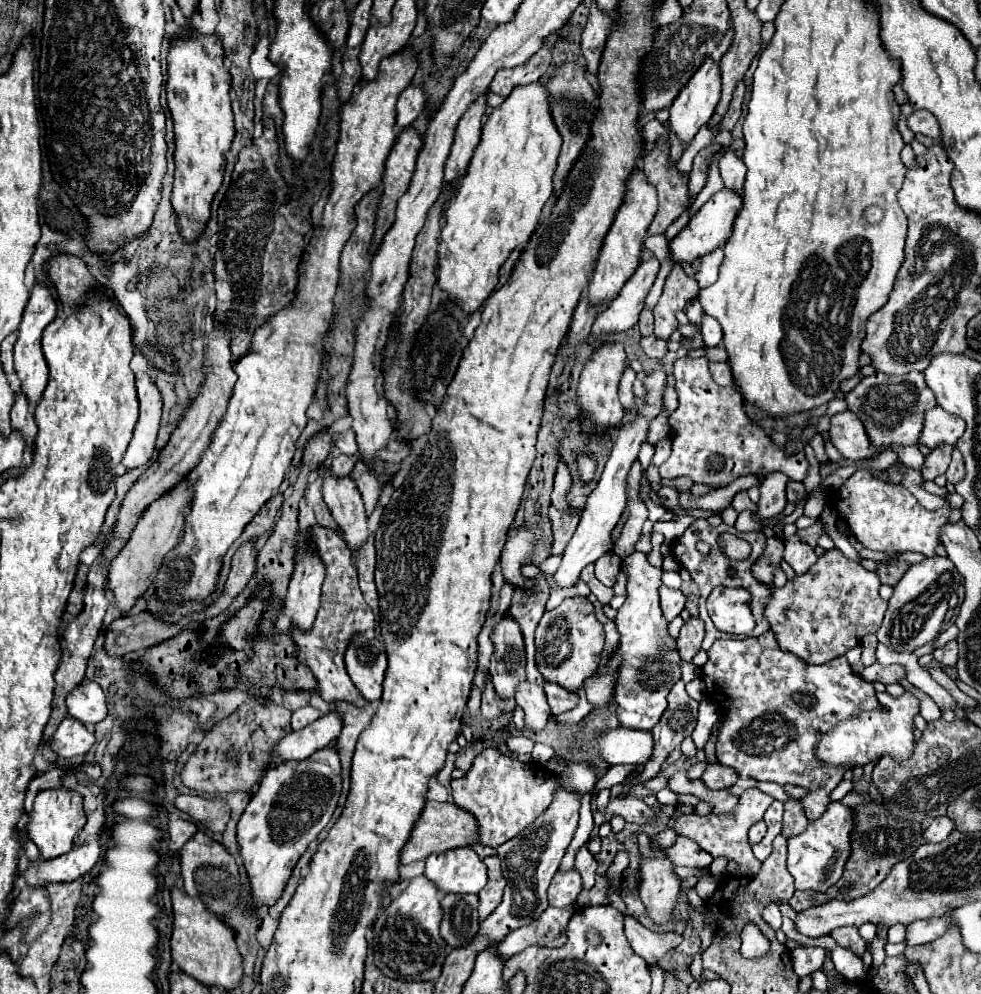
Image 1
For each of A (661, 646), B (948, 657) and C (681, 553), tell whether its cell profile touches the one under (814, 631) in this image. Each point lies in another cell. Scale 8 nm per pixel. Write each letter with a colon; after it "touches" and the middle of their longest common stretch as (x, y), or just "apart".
A: apart
B: apart
C: touches (765, 607)

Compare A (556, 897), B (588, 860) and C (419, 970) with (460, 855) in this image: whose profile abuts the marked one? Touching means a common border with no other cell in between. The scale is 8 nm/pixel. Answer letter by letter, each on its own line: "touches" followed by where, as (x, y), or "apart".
A: apart
B: apart
C: touches (434, 883)

